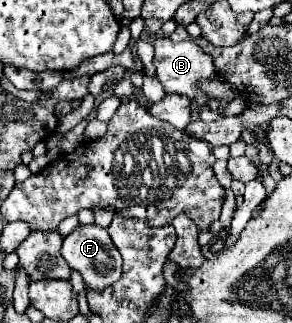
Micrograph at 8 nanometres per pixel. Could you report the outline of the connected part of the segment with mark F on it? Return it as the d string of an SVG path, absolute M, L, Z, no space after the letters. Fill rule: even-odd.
M97 223L91 225L79 225L73 233L69 233L63 239L63 247L61 247L61 255L65 257L65 261L69 263L71 269L77 269L83 277L83 281L91 287L91 289L105 289L107 285L115 283L121 277L121 253L117 251L117 247L113 245L107 229L99 227Z

